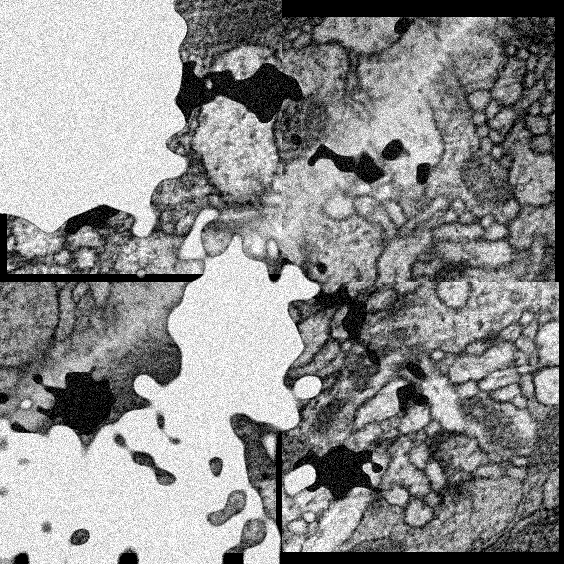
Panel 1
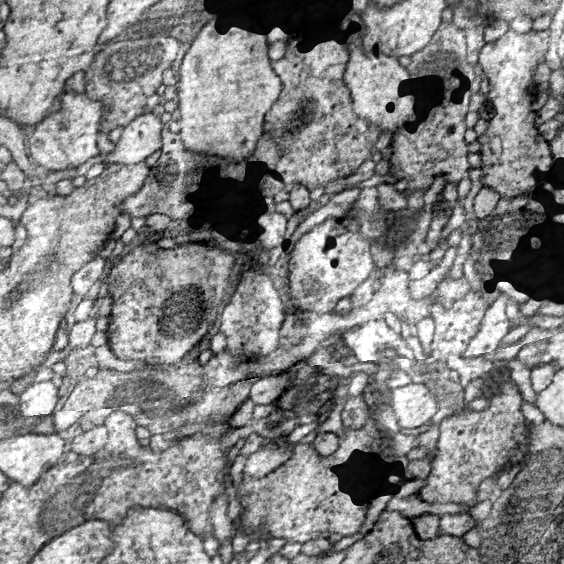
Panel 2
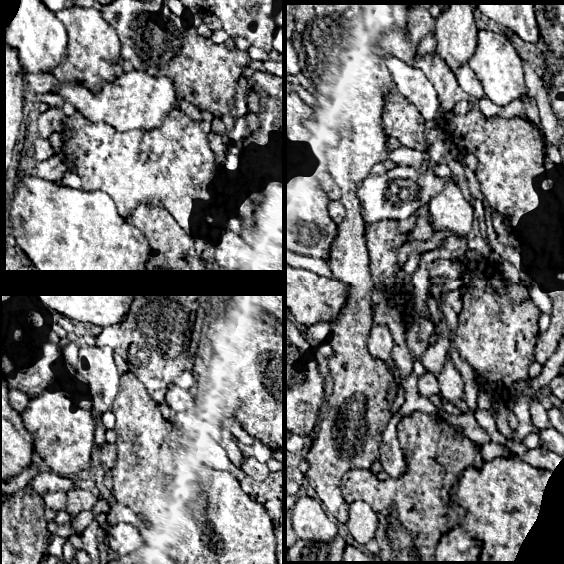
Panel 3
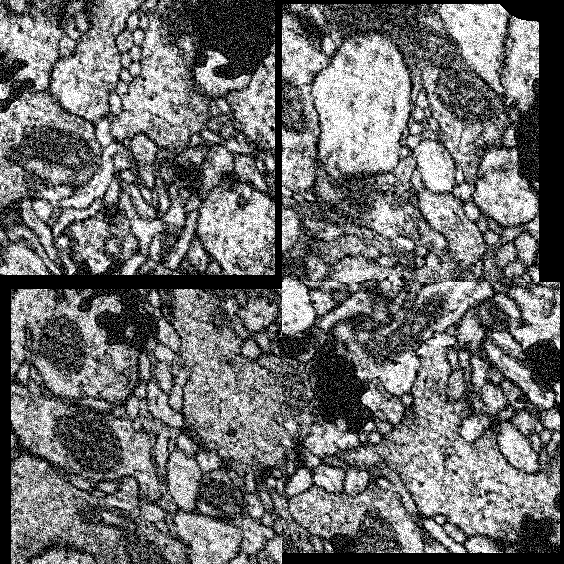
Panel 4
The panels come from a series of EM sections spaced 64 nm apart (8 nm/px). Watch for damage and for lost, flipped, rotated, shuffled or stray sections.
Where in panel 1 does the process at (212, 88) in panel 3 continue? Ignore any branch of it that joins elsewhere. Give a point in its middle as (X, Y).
(467, 173)

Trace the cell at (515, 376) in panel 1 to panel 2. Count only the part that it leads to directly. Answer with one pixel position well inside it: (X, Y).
(543, 375)

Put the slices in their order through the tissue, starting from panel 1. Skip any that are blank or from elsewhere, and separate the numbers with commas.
1, 4, 2, 3

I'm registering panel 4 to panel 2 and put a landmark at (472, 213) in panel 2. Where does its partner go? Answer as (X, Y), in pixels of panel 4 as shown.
(113, 144)

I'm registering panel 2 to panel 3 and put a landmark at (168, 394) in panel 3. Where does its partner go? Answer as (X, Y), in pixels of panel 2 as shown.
(142, 215)

